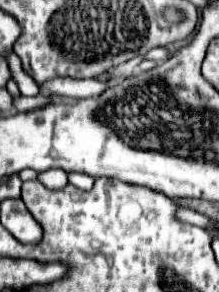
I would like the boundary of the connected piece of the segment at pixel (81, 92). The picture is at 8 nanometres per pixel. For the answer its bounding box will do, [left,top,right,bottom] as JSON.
[42,77,110,99]

